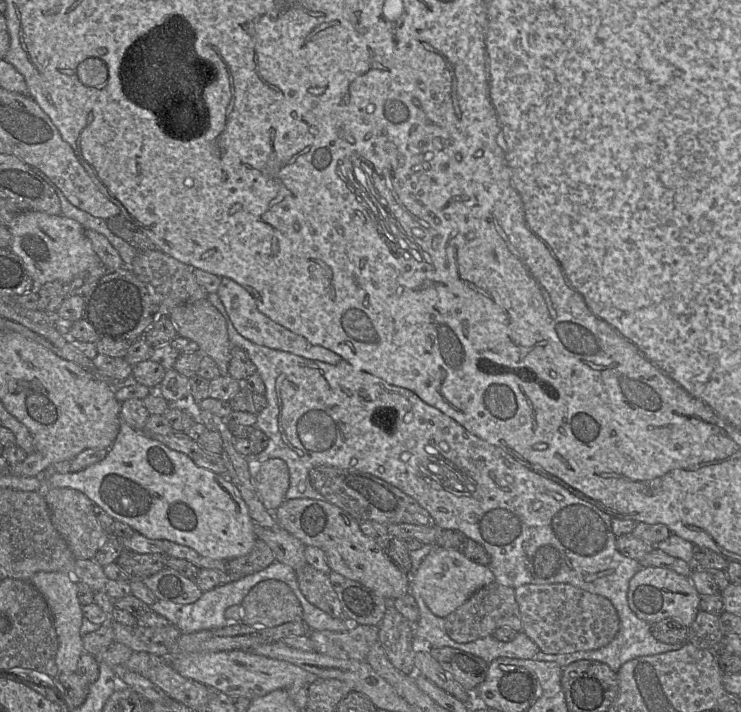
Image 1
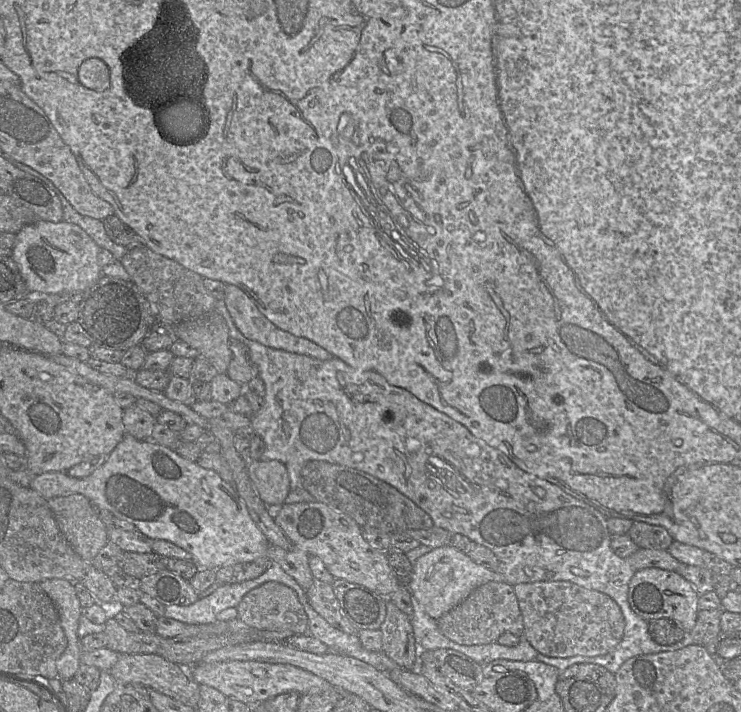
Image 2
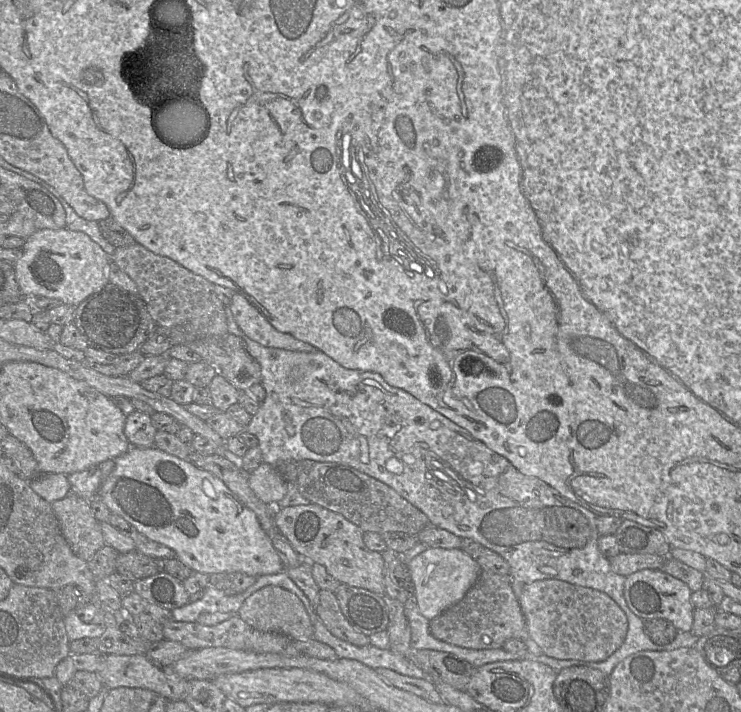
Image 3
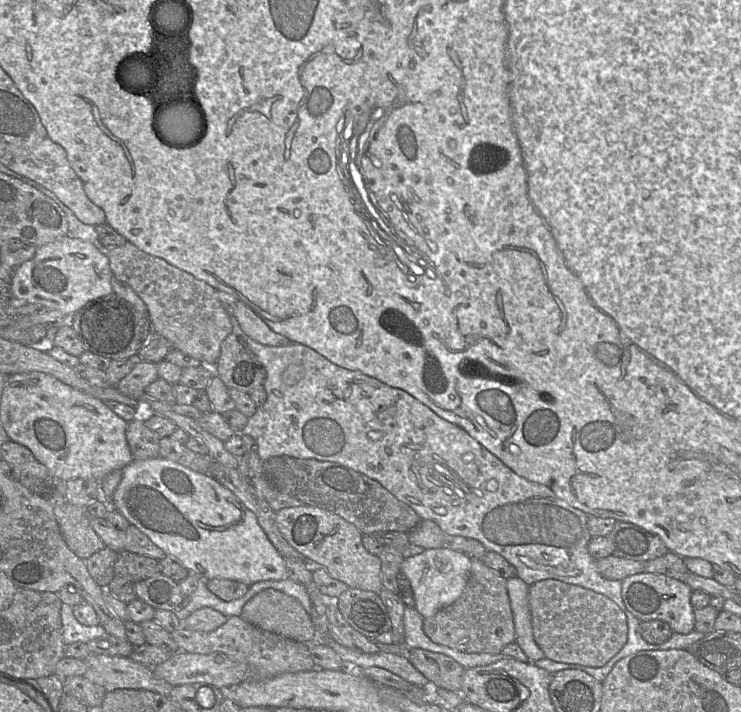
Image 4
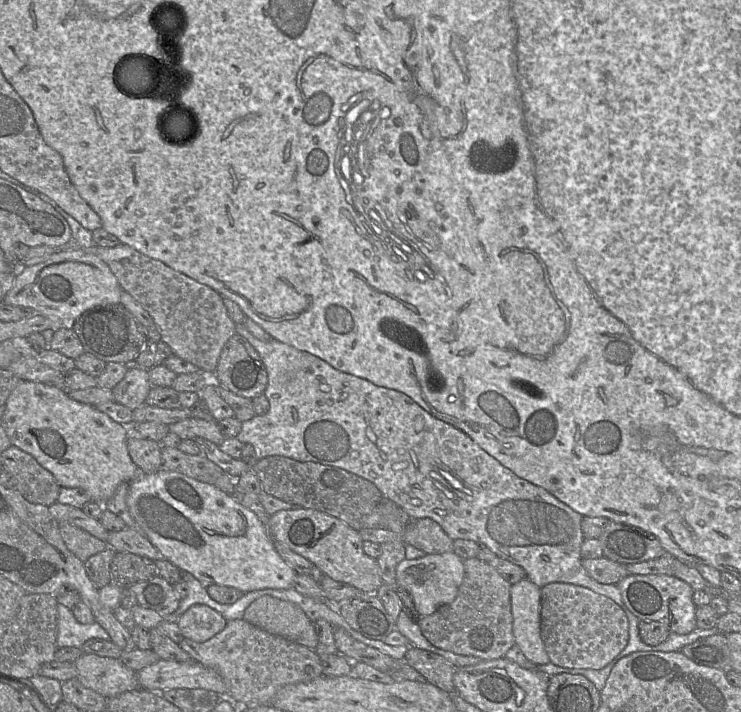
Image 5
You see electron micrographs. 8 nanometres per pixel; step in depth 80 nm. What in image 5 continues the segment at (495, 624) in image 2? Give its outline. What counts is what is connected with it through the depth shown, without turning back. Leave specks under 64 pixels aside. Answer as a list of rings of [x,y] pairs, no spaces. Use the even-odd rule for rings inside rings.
[[[477,557],[464,560],[464,568],[465,576],[454,601],[444,606],[441,606],[440,608],[438,608],[437,611],[435,611],[433,614],[429,616],[421,617],[419,620],[421,632],[433,646],[445,651],[453,652],[458,655],[476,656],[480,658],[482,661],[489,661],[505,657],[506,652],[512,646],[515,645],[515,638],[513,634],[513,615],[510,599],[510,588],[512,584],[506,581],[496,570],[495,567],[487,564],[486,562],[483,562],[482,560],[479,560]]]

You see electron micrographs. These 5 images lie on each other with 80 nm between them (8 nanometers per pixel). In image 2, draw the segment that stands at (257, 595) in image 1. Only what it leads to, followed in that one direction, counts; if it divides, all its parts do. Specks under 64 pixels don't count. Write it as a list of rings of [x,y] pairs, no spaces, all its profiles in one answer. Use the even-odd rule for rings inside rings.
[[[266,582],[249,591],[237,606],[238,619],[258,630],[292,631],[296,635],[308,634],[308,616],[296,592],[280,582]]]

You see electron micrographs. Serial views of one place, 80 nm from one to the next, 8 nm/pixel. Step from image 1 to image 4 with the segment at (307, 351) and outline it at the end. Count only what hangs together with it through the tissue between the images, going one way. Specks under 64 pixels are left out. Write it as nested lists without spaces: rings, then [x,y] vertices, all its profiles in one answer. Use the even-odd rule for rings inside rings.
[[[240,300],[236,302],[234,317],[245,334],[260,344],[283,346],[292,343],[287,337],[274,332],[256,312]]]

